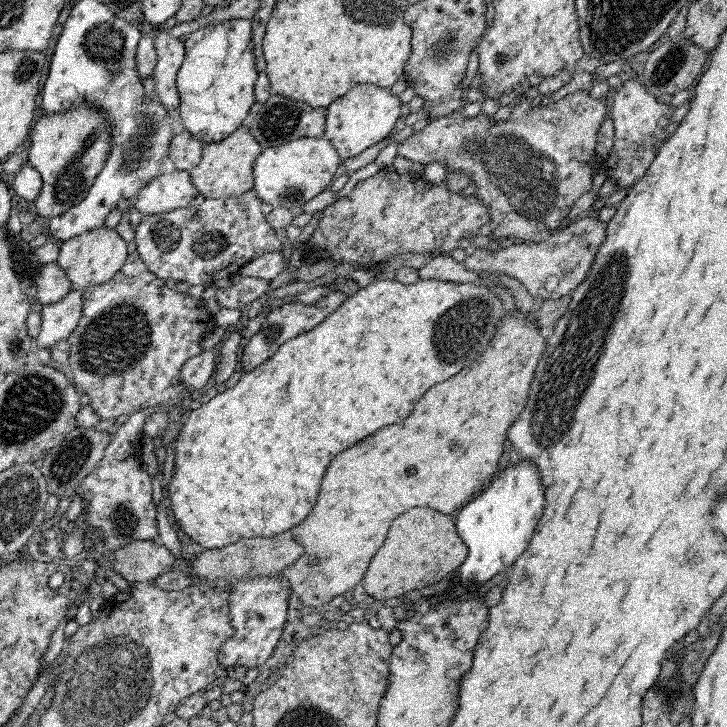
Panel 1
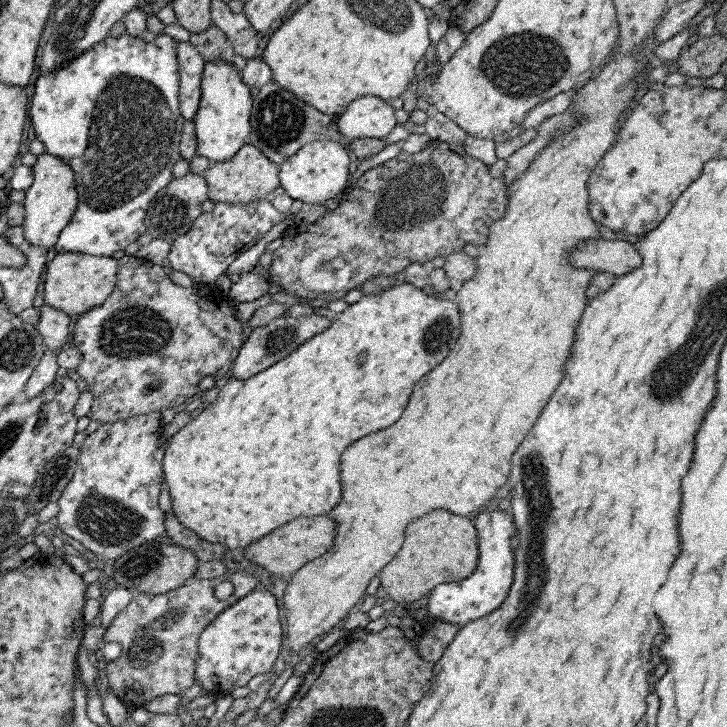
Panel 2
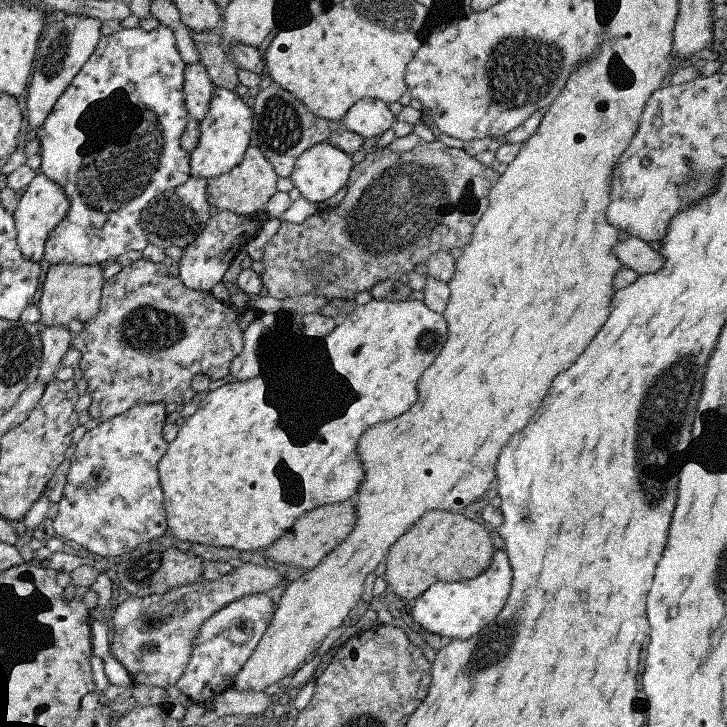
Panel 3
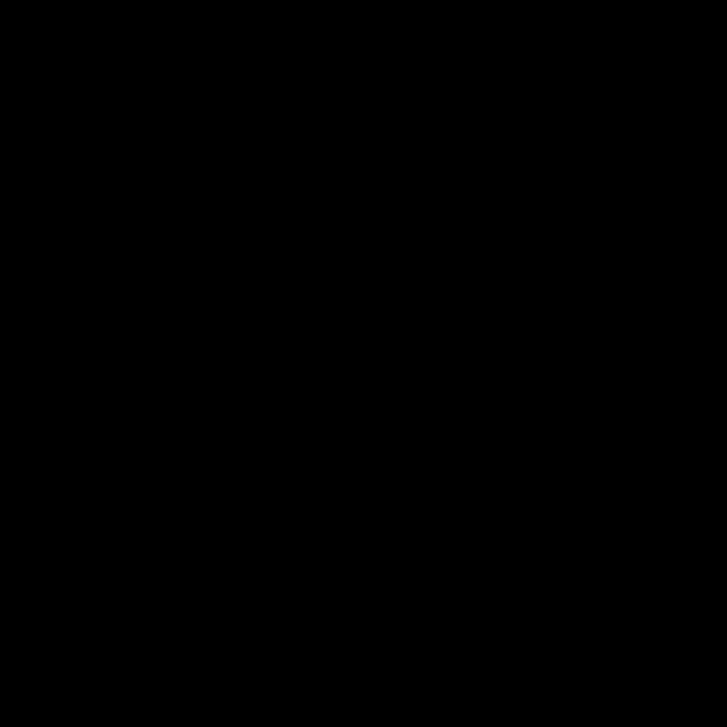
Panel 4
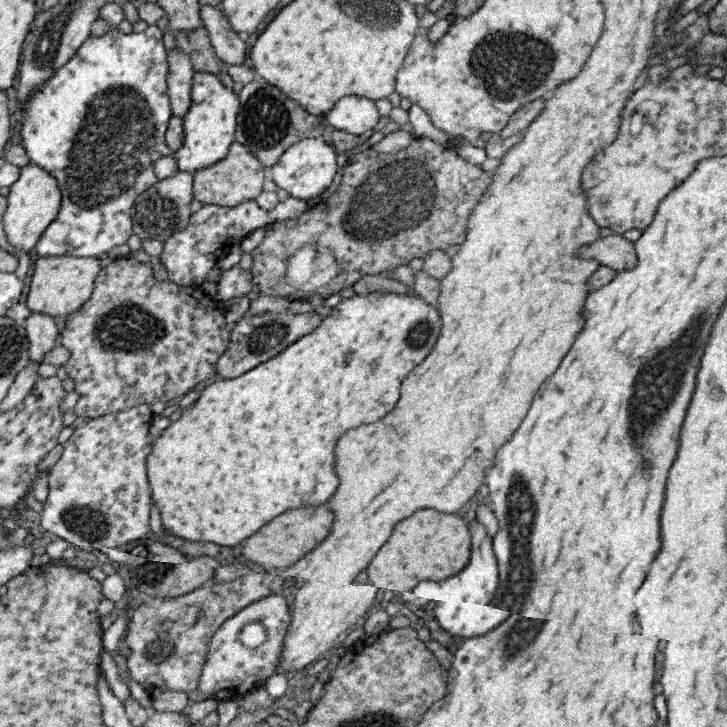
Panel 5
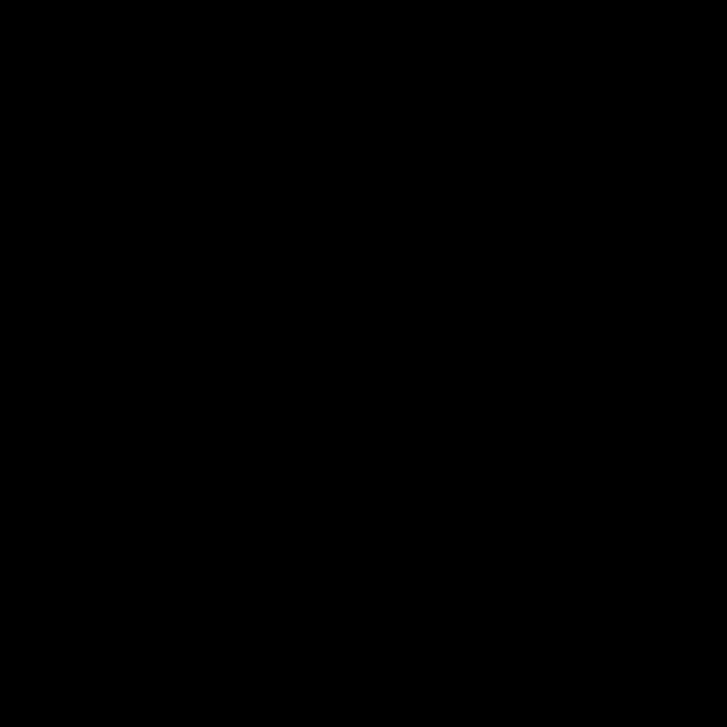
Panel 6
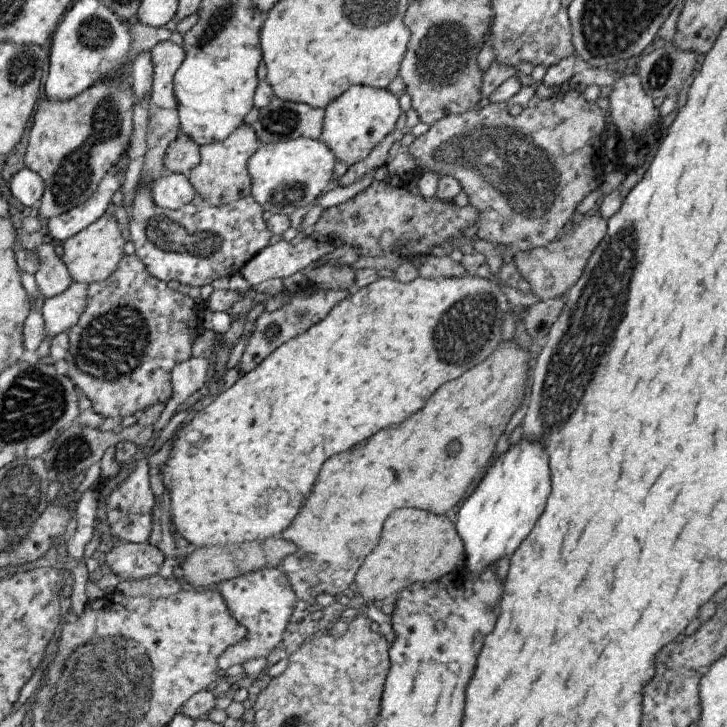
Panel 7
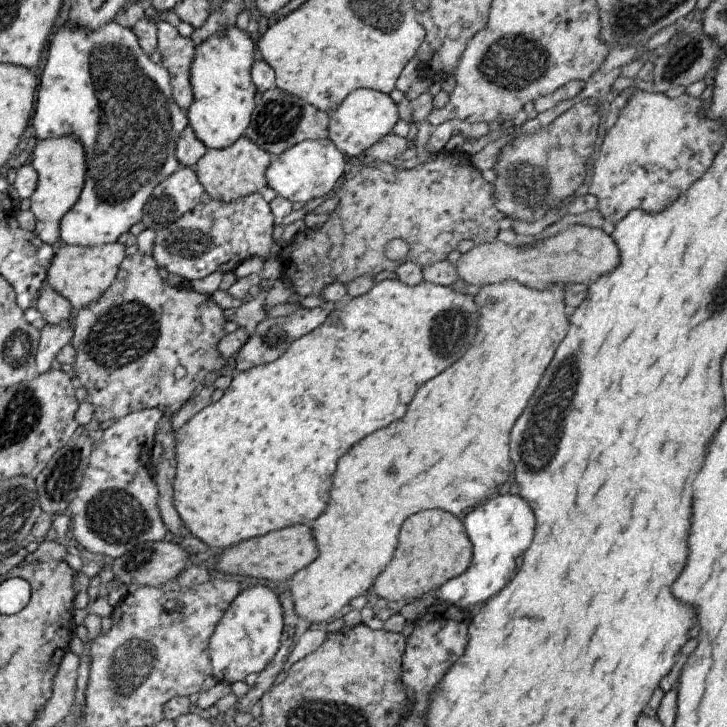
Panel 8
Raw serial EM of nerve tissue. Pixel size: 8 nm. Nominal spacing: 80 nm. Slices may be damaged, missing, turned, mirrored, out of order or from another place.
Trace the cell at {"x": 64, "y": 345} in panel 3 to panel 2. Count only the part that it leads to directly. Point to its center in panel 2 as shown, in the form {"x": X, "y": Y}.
{"x": 53, "y": 326}

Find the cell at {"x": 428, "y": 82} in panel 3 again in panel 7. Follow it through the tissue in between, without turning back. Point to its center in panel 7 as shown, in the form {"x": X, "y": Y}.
{"x": 530, "y": 25}

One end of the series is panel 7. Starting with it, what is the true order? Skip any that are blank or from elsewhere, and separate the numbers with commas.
7, 1, 8, 2, 5, 3

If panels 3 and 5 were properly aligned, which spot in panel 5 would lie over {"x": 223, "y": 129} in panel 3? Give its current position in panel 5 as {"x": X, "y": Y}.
{"x": 209, "y": 126}

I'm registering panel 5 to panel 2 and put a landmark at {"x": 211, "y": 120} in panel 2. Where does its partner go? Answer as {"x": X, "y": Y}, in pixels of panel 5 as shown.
{"x": 197, "y": 117}

